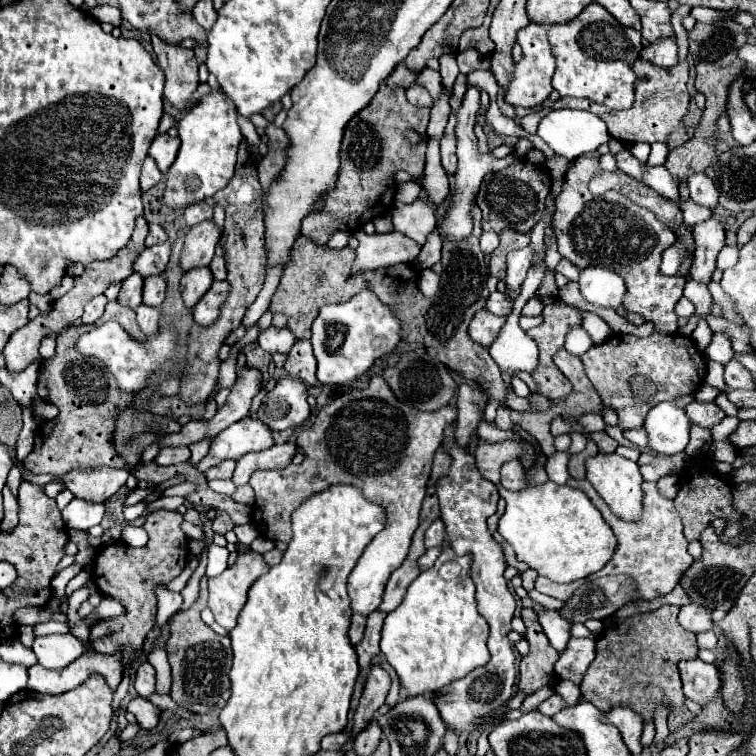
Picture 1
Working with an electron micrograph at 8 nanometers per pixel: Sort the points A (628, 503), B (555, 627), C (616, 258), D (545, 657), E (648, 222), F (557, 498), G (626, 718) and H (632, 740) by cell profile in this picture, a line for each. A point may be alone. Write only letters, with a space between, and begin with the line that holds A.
A
B
C E
D
F
G H

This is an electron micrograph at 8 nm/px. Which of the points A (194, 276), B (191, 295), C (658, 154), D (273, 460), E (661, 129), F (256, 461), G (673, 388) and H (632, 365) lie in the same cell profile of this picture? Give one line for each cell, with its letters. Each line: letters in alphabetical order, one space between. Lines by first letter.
A B
C
D F
E
G H

